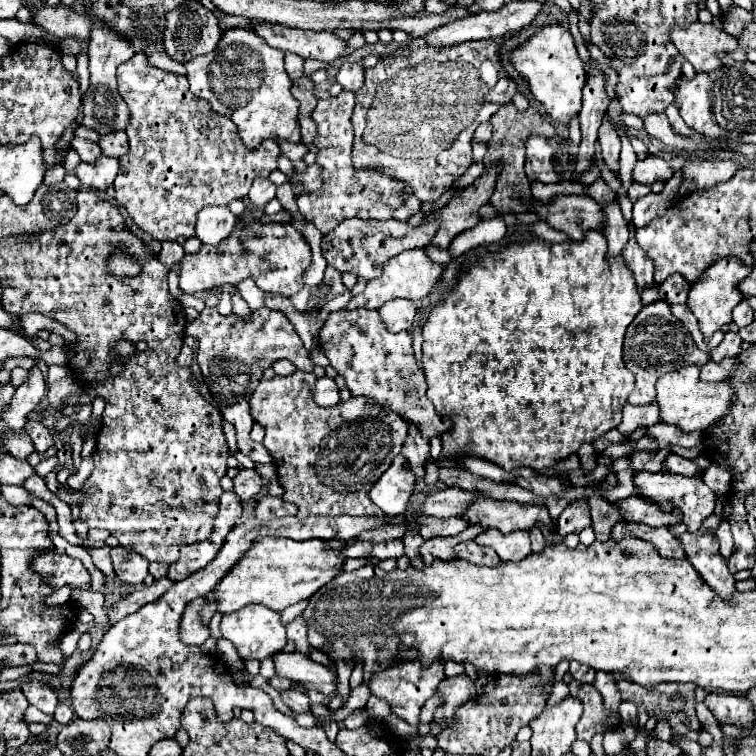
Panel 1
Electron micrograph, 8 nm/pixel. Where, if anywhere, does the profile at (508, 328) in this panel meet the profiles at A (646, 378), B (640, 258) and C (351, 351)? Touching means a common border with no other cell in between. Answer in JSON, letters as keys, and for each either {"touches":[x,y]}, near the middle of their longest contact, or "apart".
{"A":{"touches":[622,355]},"B":{"touches":[631,271]},"C":{"touches":[433,403]}}

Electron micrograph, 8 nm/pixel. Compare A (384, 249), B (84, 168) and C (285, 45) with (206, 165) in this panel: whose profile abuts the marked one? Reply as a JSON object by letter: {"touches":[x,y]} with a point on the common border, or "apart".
{"A":"apart","B":{"touches":[117,172]},"C":"apart"}

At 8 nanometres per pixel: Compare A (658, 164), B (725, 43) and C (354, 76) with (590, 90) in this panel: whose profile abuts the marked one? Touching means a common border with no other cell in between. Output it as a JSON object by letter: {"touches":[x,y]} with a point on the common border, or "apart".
{"A":"apart","B":"apart","C":"apart"}

